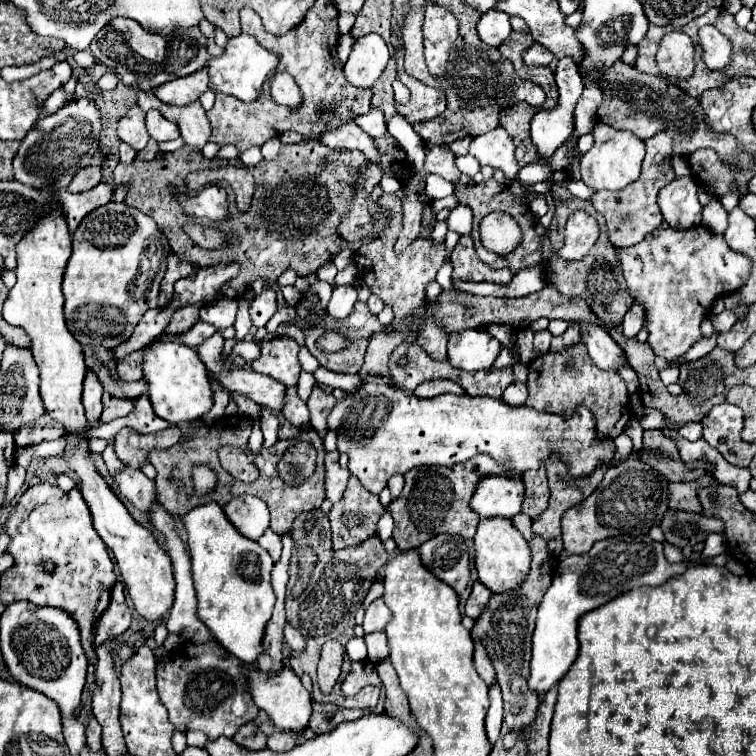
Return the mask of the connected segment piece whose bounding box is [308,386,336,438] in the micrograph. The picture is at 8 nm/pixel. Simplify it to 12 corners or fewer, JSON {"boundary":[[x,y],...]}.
{"boundary":[[314,386],[308,398],[310,424],[324,438],[328,410],[336,404],[330,392]]}

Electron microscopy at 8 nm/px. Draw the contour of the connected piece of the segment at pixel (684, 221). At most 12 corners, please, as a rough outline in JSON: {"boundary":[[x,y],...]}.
{"boundary":[[676,178],[658,194],[664,220],[676,230],[702,222],[698,186]]}

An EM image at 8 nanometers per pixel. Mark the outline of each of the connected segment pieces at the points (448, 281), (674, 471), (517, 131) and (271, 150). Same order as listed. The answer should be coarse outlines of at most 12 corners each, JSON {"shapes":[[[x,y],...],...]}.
{"shapes":[[[450,262],[440,268],[436,282],[444,292],[452,290]],[[644,432],[640,460],[656,462],[670,482],[694,482],[712,470],[690,470],[676,442]],[[524,102],[500,112],[500,126],[516,146],[530,140],[536,108]],[[272,138],[262,144],[264,160],[276,160],[282,142]]]}

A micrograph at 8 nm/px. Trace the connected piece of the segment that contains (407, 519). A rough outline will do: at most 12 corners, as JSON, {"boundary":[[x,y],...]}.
{"boundary":[[490,456],[404,474],[388,504],[394,542],[412,550],[438,534],[474,538],[470,508]]}

